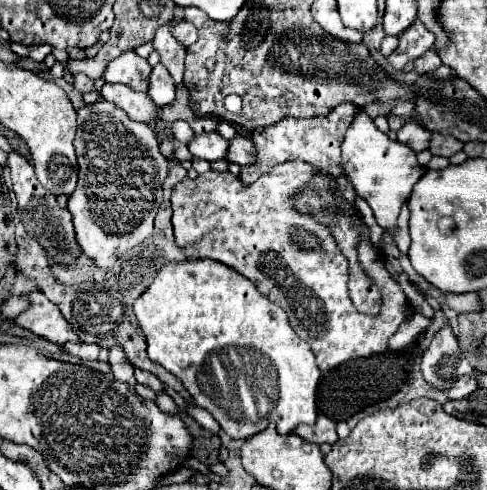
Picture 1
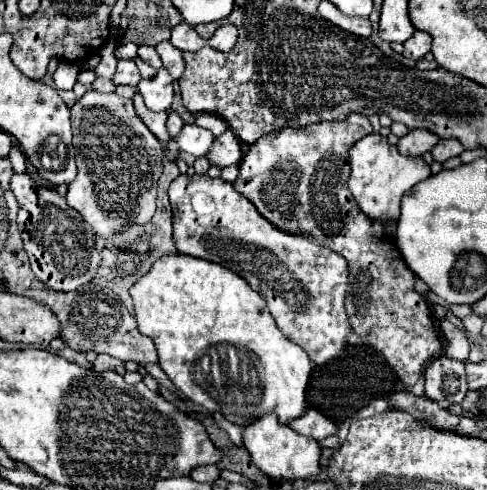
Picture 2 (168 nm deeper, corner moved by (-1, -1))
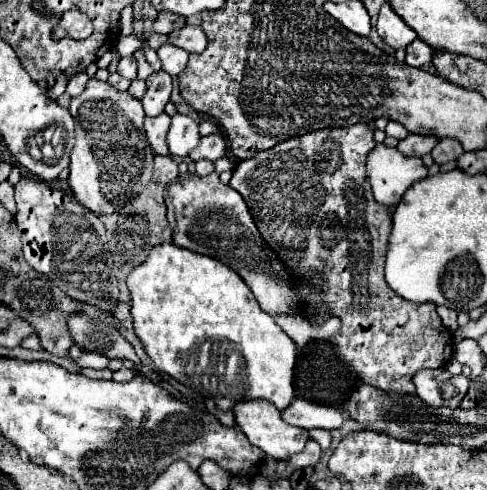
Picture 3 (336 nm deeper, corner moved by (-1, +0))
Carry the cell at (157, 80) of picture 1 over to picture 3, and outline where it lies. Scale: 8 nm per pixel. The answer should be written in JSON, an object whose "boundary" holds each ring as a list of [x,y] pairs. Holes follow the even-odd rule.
{"boundary":[[[165,70],[153,72],[147,78],[147,92],[141,98],[145,114],[147,116],[161,114],[163,108],[165,108],[165,104],[169,102],[169,96],[171,96],[171,76],[165,74]]]}

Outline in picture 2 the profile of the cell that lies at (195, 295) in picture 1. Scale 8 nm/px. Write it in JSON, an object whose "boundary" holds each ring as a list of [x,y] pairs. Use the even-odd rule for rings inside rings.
{"boundary":[[[175,253],[159,257],[149,273],[131,285],[129,293],[135,303],[137,327],[153,339],[161,369],[193,403],[211,413],[221,411],[231,423],[241,427],[263,413],[275,413],[281,423],[305,413],[305,389],[313,363],[297,343],[289,341],[277,329],[265,299],[253,291],[245,279],[217,263]]]}

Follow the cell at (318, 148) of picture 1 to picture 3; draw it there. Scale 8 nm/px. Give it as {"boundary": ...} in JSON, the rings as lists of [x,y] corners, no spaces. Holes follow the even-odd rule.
{"boundary":[[[367,124],[309,132],[241,160],[229,186],[243,196],[261,236],[291,272],[299,276],[297,280],[303,288],[307,288],[313,272],[327,276],[323,284],[325,304],[331,314],[341,318],[341,332],[331,338],[337,354],[357,370],[363,382],[381,390],[409,394],[415,392],[413,376],[417,370],[441,368],[451,360],[453,336],[443,328],[435,304],[409,302],[389,290],[385,280],[385,254],[391,234],[391,214],[387,206],[373,202],[369,184],[365,182],[365,158],[373,146],[373,130]]]}

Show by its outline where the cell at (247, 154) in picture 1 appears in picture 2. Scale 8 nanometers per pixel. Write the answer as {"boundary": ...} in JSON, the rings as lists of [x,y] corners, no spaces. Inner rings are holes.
{"boundary":[[[227,129],[219,137],[215,137],[213,151],[209,151],[209,155],[207,155],[209,163],[217,165],[217,167],[227,167],[227,165],[239,163],[241,157],[243,157],[241,143],[239,143],[239,139],[235,137],[235,133],[231,129]]]}

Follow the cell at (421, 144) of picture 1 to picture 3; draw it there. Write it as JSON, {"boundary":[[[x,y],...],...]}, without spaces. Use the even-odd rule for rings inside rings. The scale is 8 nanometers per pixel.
{"boundary":[[[409,134],[405,140],[399,142],[397,150],[403,156],[425,156],[433,150],[433,146],[437,144],[435,136],[421,136],[421,134]]]}

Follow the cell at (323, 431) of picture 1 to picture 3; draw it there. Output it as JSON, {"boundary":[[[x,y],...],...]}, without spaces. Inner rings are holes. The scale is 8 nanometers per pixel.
{"boundary":[[[295,398],[295,402],[291,402],[291,406],[281,412],[281,418],[287,424],[301,426],[305,430],[315,430],[315,428],[335,430],[335,428],[341,428],[343,424],[343,414],[339,410],[331,406],[307,402],[303,398]]]}

